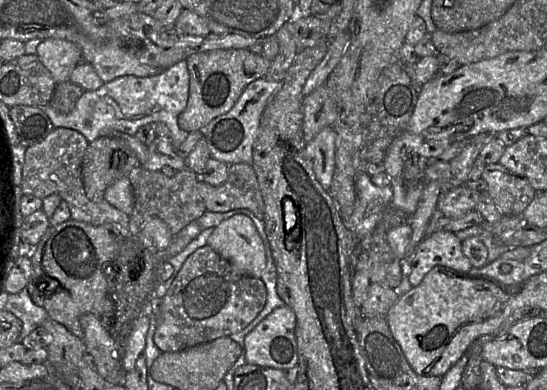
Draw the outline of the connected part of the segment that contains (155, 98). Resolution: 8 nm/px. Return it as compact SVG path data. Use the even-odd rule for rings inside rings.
M181 60L171 67L152 76L118 77L94 91L84 91L73 110L62 114L51 105L40 107L55 128L70 128L81 133L90 143L101 136L115 131L135 135L137 130L151 123L163 122L171 132L171 141L177 149L186 139L188 132L178 126L178 115L185 109L189 95L189 72L187 62Z

